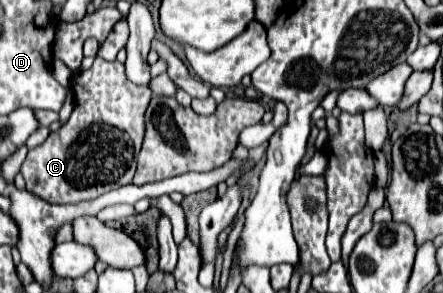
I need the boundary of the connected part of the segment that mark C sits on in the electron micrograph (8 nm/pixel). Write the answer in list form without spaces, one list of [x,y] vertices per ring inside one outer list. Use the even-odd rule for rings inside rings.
[[[94,61],[86,71],[70,79],[74,111],[70,123],[50,133],[48,139],[30,149],[22,165],[28,191],[48,203],[78,203],[96,199],[106,191],[132,183],[136,157],[144,139],[144,107],[150,103],[150,89],[132,83],[120,61]]]

